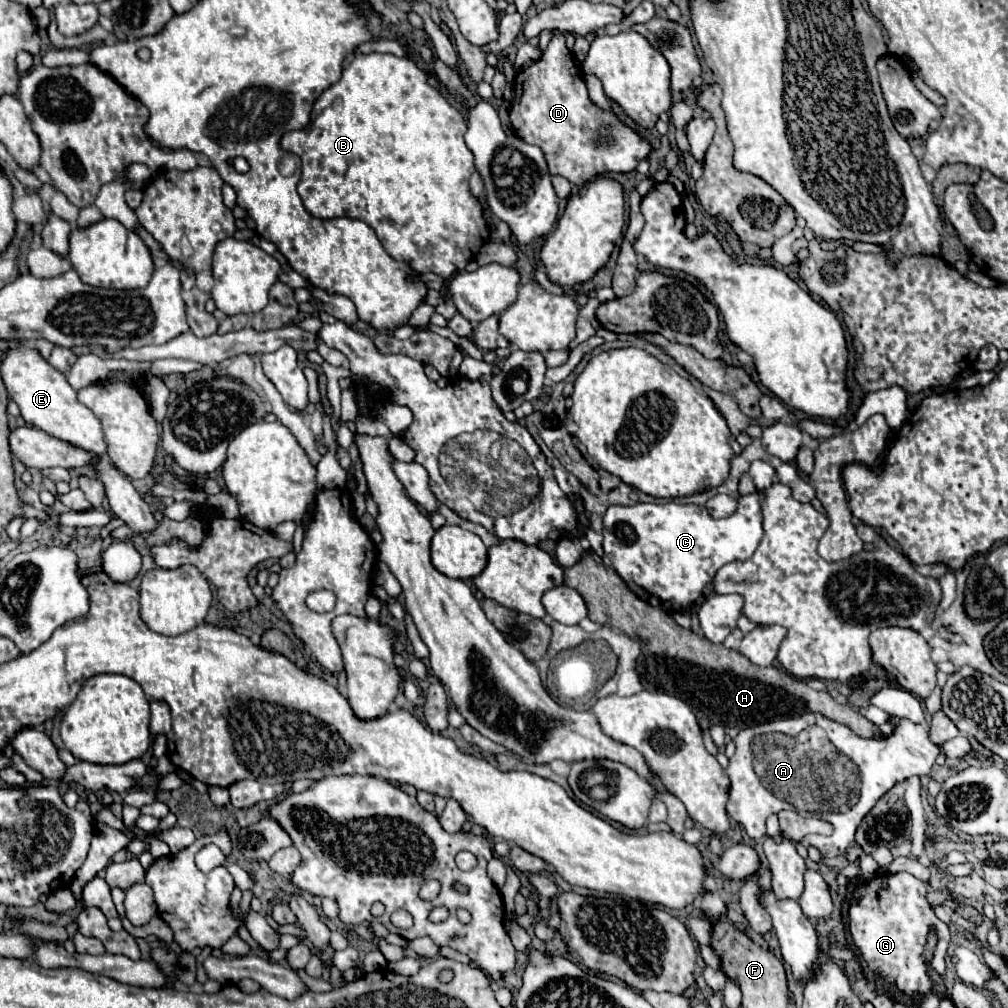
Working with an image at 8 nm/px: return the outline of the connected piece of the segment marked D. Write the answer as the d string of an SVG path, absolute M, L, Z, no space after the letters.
M555 33L543 55L521 71L515 79L515 99L511 103L511 125L515 135L541 147L549 173L561 175L573 185L585 185L603 173L629 173L651 153L651 143L627 127L613 111L599 109L587 93L583 77L575 73L575 61L565 47L565 35Z

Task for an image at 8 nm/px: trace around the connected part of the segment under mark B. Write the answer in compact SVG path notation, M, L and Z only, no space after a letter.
M369 53L357 55L343 69L343 77L315 101L311 123L301 131L285 133L281 145L301 157L303 179L299 181L299 195L311 215L321 219L343 215L359 219L373 227L393 259L407 261L415 271L433 271L449 279L461 273L481 245L489 241L483 205L469 189L475 161L463 141L465 129L465 115L429 85L425 71L413 59Z

